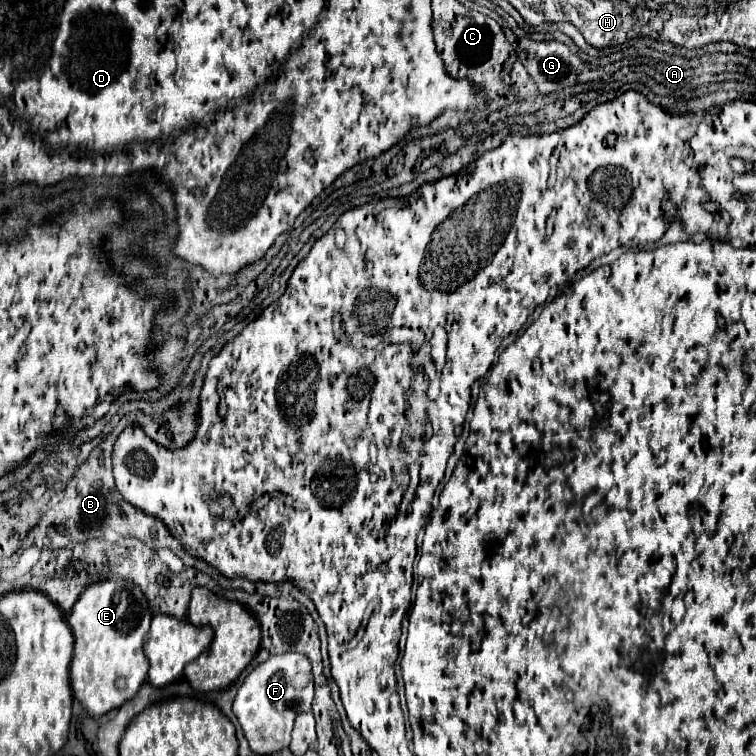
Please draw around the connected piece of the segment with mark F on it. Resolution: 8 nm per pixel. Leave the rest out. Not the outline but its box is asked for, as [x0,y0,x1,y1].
[234,652,314,754]

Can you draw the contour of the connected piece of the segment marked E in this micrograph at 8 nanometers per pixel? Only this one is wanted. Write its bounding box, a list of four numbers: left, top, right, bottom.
[68,578,152,718]

